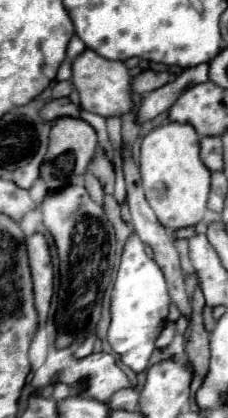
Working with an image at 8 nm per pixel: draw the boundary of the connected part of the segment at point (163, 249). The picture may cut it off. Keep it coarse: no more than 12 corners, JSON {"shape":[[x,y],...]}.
{"shape":[[123,149],[131,223],[153,249],[169,295],[191,317],[179,253],[141,189],[131,151]]}

